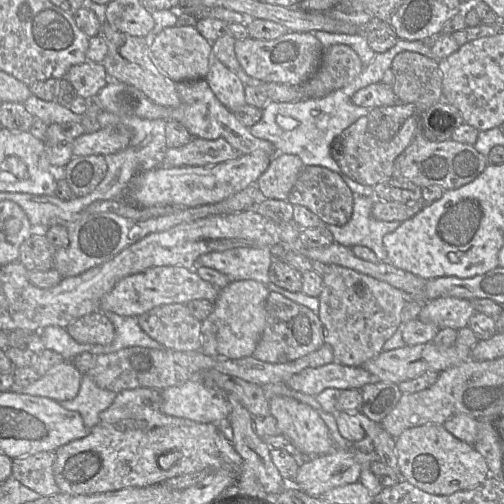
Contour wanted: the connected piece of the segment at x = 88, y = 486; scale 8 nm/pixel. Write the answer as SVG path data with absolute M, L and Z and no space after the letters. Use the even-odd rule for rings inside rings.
M134 388L122 390L116 394L116 397L112 404L103 412L100 413L98 423L90 429L87 436L73 440L65 445L60 446L56 451L56 459L54 461L53 472L54 478L60 492L71 494L71 495L93 495L99 493L105 493L110 491L121 490L124 488L138 488L148 487L155 484L165 482L170 478L180 477L183 475L200 472L202 470L228 470L236 469L238 473L241 473L242 457L236 451L232 442L232 428L228 426L228 421L225 424L214 424L214 423L199 423L186 418L174 417L164 414L161 411L162 405L162 390L155 388ZM166 455L165 458L175 459L174 465L168 469L161 469L158 464L159 457Z

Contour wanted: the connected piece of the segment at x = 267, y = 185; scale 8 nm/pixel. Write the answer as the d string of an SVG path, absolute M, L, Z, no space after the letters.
M278 153L259 177L258 188L265 198L287 200L303 167L297 155Z

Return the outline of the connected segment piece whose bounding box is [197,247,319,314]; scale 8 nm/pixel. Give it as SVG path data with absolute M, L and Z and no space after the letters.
M239 247L222 252L203 254L198 257L197 266L215 269L225 274L231 282L258 281L265 284L270 292L282 294L317 314L319 310L318 297L311 297L302 292L290 292L271 282L269 269L273 260L273 250L270 247Z

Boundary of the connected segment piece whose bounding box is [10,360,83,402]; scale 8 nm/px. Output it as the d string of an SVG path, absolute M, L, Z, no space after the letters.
M65 360L31 384L25 387L13 385L10 391L47 397L58 402L71 400L79 392L82 375L72 361Z

